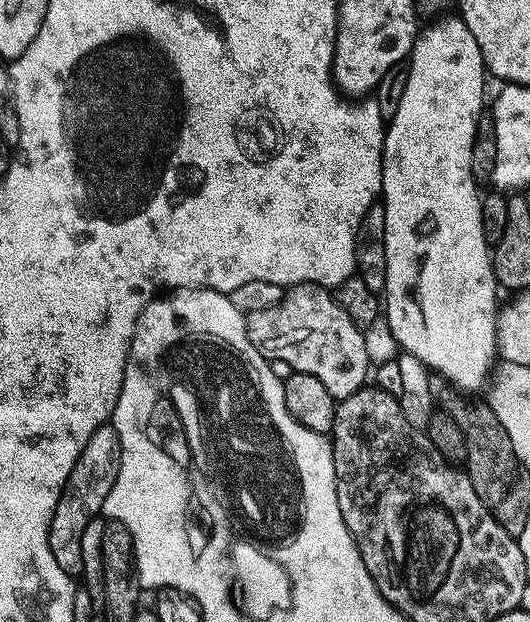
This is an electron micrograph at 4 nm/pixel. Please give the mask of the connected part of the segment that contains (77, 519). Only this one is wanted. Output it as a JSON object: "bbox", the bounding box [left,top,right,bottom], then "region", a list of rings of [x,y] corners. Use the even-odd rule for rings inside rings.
{"bbox":[48,425,120,577],"region":[[[107,425],[96,429],[92,437],[88,437],[88,445],[80,453],[72,473],[68,473],[68,481],[60,493],[60,501],[52,513],[50,532],[48,532],[48,549],[52,549],[52,557],[56,557],[56,565],[64,569],[71,577],[81,576],[84,569],[84,557],[80,554],[80,540],[84,538],[84,528],[88,521],[102,515],[102,506],[112,493],[112,485],[116,485],[116,473],[120,473],[120,437],[116,437],[116,429]]]}

